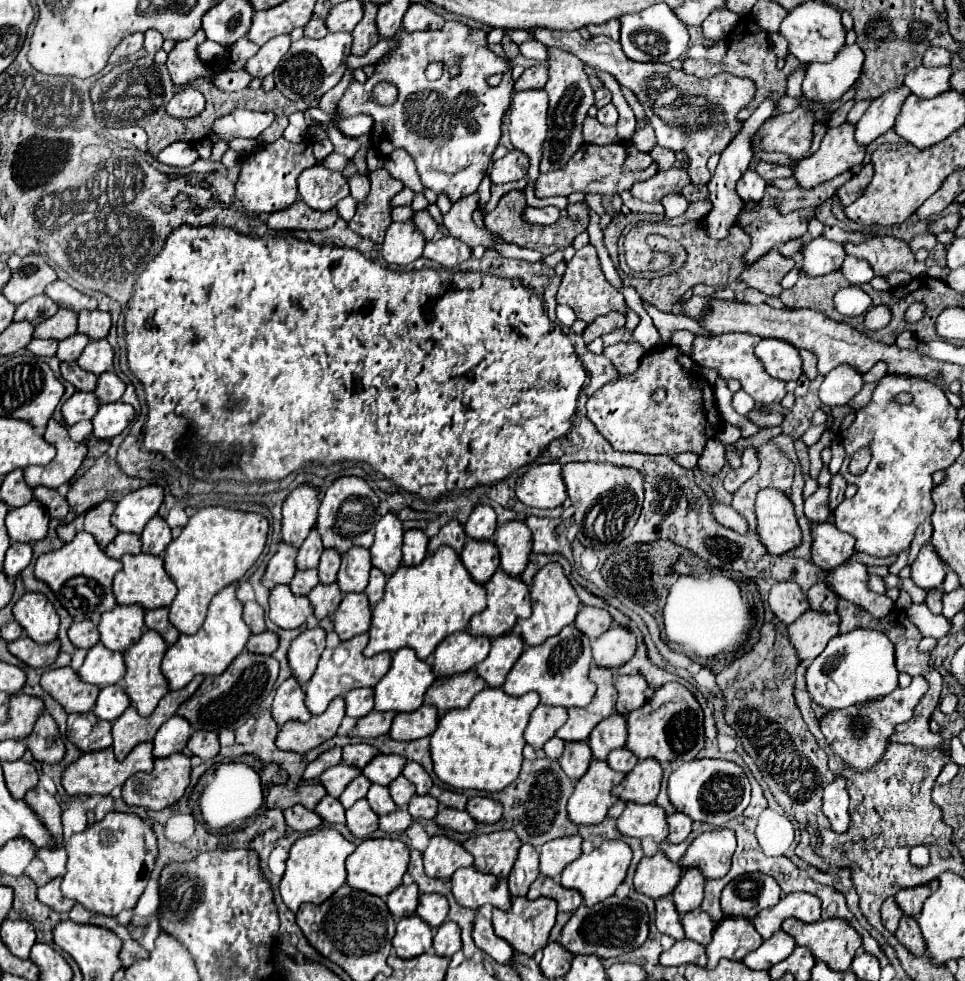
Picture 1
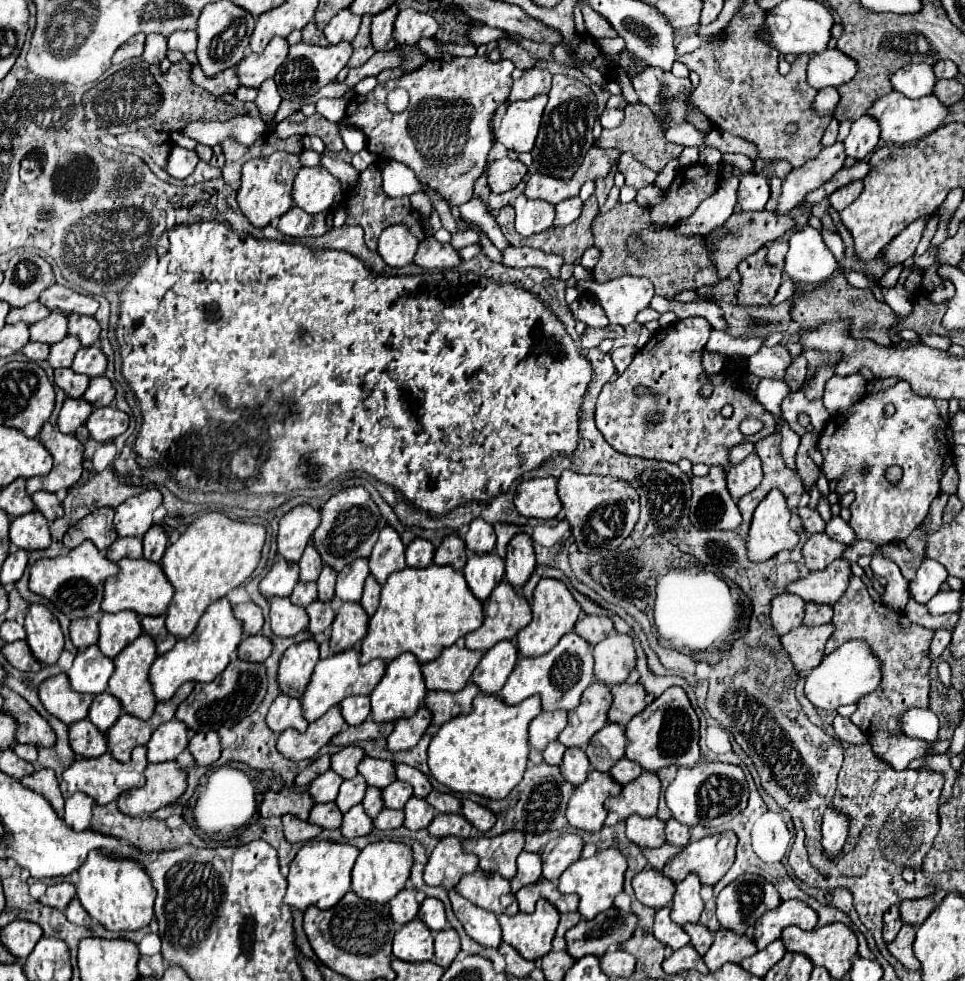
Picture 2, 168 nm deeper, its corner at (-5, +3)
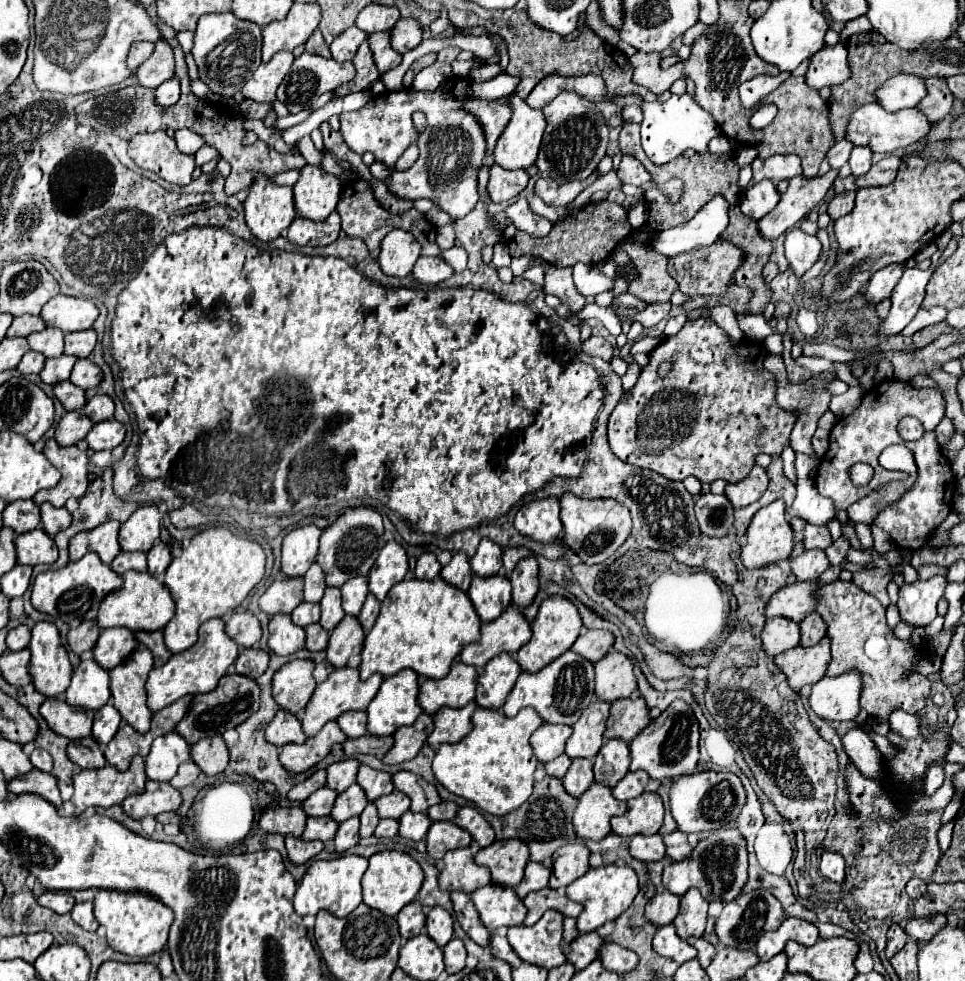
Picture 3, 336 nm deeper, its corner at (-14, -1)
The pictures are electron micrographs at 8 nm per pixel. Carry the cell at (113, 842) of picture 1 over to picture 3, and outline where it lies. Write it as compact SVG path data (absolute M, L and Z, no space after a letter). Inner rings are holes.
M110 889L96 891L94 915L98 923L106 927L106 939L110 947L132 957L144 957L162 951L168 941L170 923L174 919L174 913L170 913L162 901L146 897L146 893L110 893Z

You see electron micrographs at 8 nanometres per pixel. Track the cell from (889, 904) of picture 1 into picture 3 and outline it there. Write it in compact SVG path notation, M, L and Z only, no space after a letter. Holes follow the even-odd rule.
M892 925L888 929L888 945L886 945L886 957L890 959L894 953L898 953L908 941L908 935L906 931L900 927L900 925Z

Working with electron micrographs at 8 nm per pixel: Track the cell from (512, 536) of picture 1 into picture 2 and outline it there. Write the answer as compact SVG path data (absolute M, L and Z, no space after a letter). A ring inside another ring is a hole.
M515 535L507 545L505 559L505 581L515 589L523 587L529 581L529 575L535 569L535 551L533 541L527 535Z

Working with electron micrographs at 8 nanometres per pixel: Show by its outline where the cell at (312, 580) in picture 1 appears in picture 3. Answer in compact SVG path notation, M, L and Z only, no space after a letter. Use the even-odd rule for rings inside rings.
M300 603L294 611L292 611L292 621L296 623L296 625L300 625L300 627L306 627L306 625L310 625L310 623L316 623L320 619L320 605L318 603L314 603L314 605L310 605L310 603Z

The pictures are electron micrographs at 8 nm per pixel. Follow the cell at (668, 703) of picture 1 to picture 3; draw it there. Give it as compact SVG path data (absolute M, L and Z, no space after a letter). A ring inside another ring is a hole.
M676 699L666 711L660 713L646 729L642 729L632 741L630 741L630 771L646 771L650 779L674 779L678 775L694 773L698 769L698 741L700 741L700 731L698 731L698 719L694 717L694 711L690 705L682 699Z

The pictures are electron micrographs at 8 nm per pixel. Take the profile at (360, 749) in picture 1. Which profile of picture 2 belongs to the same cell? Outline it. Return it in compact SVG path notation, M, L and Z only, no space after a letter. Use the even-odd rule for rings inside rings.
M355 745L345 747L339 753L331 755L331 771L341 775L343 779L351 779L353 775L357 775L357 765L363 757L365 757L363 749L355 747Z

